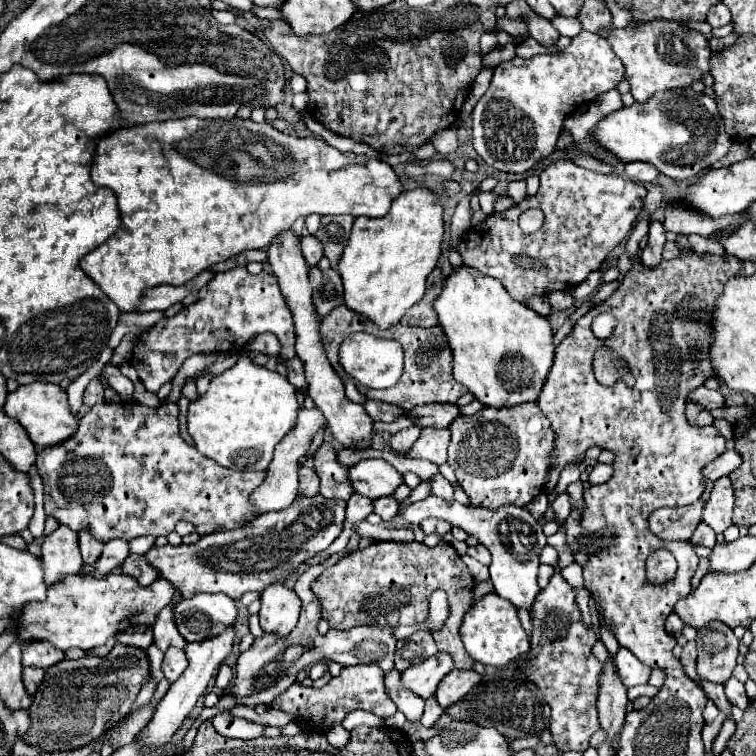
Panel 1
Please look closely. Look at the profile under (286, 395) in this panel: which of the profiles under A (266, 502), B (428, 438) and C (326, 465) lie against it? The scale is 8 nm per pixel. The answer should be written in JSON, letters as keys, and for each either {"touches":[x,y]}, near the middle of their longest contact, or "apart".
{"A":{"touches":[281,439]},"B":"apart","C":"apart"}

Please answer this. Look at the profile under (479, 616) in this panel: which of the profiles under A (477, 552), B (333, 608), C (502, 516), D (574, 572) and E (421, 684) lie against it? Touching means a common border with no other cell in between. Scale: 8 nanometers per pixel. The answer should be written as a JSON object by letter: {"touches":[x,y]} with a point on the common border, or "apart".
{"A":"apart","B":{"touches":[461,638]},"C":{"touches":[505,599]},"D":"apart","E":"apart"}

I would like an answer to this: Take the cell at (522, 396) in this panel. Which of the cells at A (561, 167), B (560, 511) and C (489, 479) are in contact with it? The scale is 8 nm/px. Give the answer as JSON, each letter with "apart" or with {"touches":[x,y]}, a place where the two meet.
{"A":{"touches":[495,279]},"B":"apart","C":{"touches":[510,405]}}

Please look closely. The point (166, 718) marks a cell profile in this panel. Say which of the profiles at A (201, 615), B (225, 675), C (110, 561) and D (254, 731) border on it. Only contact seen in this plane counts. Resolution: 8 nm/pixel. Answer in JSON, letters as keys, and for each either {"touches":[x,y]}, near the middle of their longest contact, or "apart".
{"A":{"touches":[212,637]},"B":{"touches":[216,672]},"C":"apart","D":"apart"}

